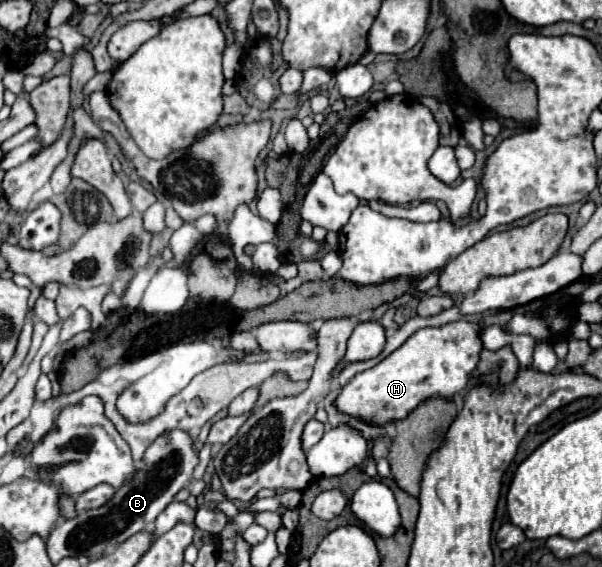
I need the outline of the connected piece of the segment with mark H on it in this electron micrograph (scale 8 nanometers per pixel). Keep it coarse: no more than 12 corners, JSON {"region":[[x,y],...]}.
{"region":[[479,323],[425,327],[335,405],[373,425],[467,387]]}

